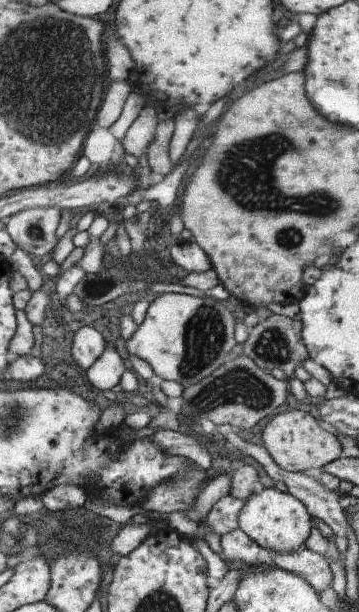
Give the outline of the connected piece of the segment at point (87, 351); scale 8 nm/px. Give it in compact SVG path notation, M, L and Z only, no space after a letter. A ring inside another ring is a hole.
M84 326L76 331L72 341L72 357L83 369L92 367L107 346L104 335L94 327Z

